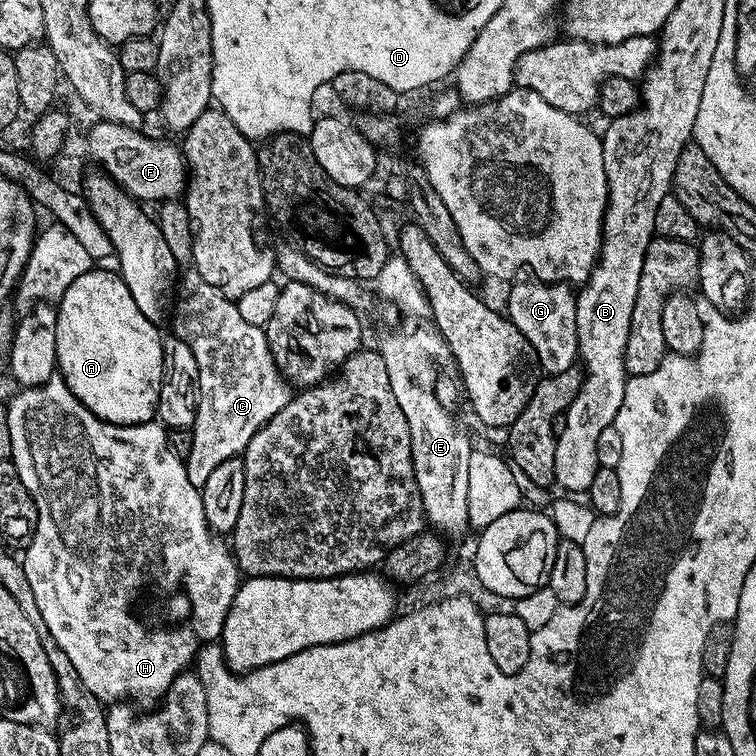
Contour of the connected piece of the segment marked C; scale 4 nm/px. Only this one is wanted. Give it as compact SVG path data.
M194 270L179 277L170 332L190 346L198 361L200 390L196 420L191 426L192 445L186 457L186 474L192 485L199 489L226 458L240 456L250 438L254 438L254 434L288 404L289 385L272 356L267 331L250 326L250 322L238 314L235 300L228 300Z

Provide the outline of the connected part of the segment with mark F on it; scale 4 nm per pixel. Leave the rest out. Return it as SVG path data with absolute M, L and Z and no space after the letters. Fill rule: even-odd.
M100 120L87 129L88 152L101 164L103 171L111 176L129 196L137 201L177 199L186 188L186 165L184 153L179 147L167 144L167 139L152 140L140 130L127 128Z

